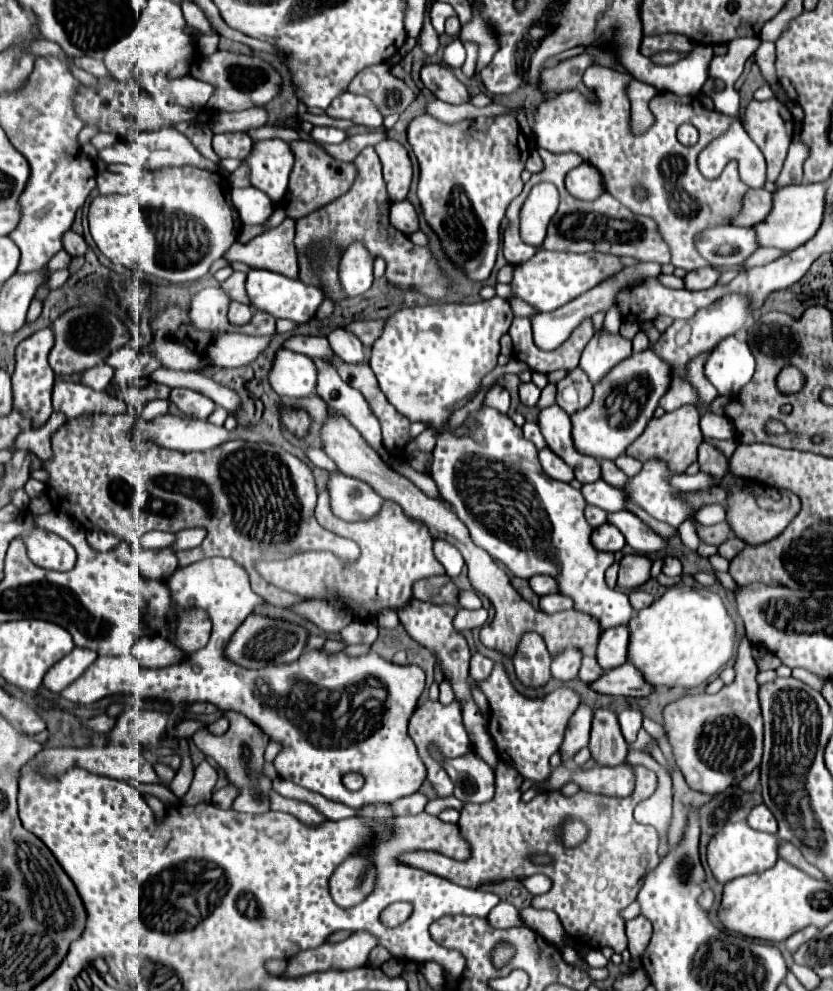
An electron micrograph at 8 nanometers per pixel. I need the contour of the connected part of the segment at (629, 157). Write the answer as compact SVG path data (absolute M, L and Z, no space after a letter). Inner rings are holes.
M603 66L587 68L585 74L583 74L583 84L587 88L595 90L595 94L599 98L599 104L587 104L579 90L559 92L559 94L555 94L555 98L547 98L535 108L535 112L533 112L533 134L535 134L537 146L541 146L549 152L555 152L555 154L577 152L585 162L599 168L599 172L603 174L605 192L609 192L615 200L625 204L625 208L629 208L631 212L655 218L665 242L671 248L671 264L675 268L683 268L687 272L693 272L695 268L709 266L709 264L705 264L705 258L701 258L701 254L697 252L697 246L695 246L697 234L703 232L705 228L731 224L733 216L737 216L737 212L741 212L745 190L749 190L749 186L743 184L741 178L739 178L737 162L729 162L727 168L723 170L723 174L715 180L707 180L697 168L699 152L713 138L717 138L719 134L723 134L727 130L729 118L715 112L715 110L705 110L695 96L677 96L673 92L661 92L649 102L649 110L655 116L653 126L649 126L649 130L645 130L643 134L633 134L631 132L631 100L627 96L627 86L629 86L631 78L633 76L629 76L627 72L617 72L613 68L603 68ZM683 122L693 124L699 130L699 142L695 146L687 148L687 146L677 142L675 128ZM635 184L645 184L645 188L649 190L647 200L643 200L643 202L633 200L633 186Z

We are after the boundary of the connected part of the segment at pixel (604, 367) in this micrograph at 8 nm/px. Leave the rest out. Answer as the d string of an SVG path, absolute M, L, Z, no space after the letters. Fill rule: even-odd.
M597 332L591 342L585 346L581 354L579 368L589 376L591 384L599 384L603 376L609 374L611 368L615 368L621 360L629 358L631 354L631 342L623 336L611 336L605 332Z

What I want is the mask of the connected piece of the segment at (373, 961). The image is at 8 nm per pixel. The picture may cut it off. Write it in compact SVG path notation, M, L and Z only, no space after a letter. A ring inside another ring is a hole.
M378 945L371 951L371 956L369 956L369 962L367 962L367 964L372 967L380 967L391 958L392 955L389 951Z

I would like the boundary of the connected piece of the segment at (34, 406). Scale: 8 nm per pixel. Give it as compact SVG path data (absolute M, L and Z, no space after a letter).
M43 328L23 340L17 346L17 366L13 372L13 406L27 410L27 414L33 418L33 424L45 424L45 420L51 416L51 388L53 388L53 370L47 364L47 354L53 348L53 332L49 328Z

